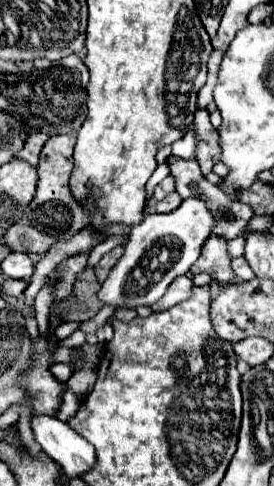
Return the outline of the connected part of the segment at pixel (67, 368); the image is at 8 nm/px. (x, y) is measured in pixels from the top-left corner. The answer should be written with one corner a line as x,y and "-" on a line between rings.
73,362
56,363
50,367
50,371
57,380
65,384
67,380
72,376
74,372
73,368

